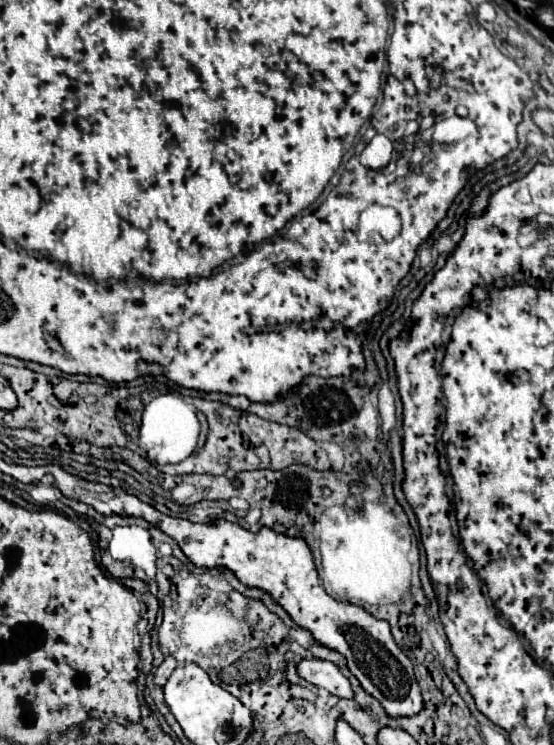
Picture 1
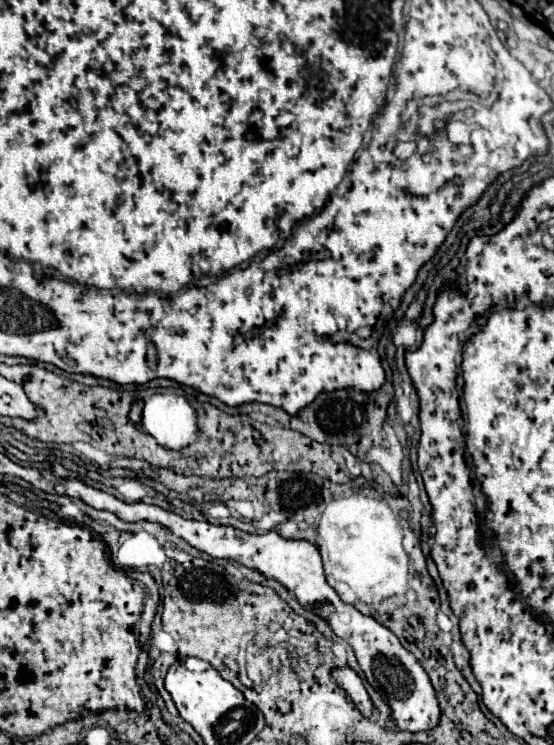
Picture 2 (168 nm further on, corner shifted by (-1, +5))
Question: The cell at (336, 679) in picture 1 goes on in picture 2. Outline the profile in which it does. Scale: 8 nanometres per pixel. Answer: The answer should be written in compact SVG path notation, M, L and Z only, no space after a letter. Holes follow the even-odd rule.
M336 668L336 670L332 670L332 676L350 694L350 698L356 704L356 708L360 710L360 714L364 718L372 718L372 714L376 712L376 706L372 704L360 676L352 668Z

